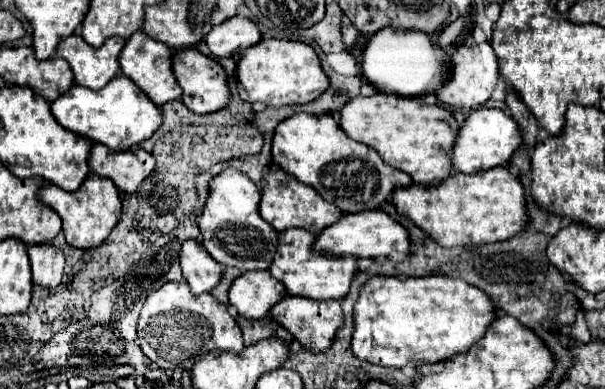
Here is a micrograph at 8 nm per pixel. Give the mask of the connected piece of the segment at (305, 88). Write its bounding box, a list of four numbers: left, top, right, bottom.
[238,38,330,106]

